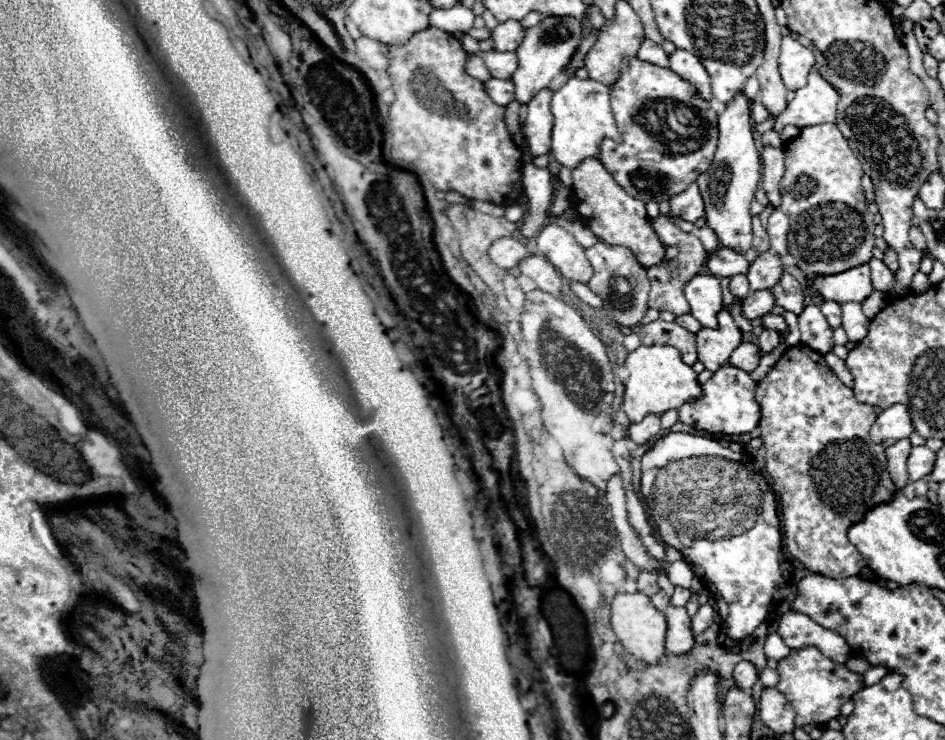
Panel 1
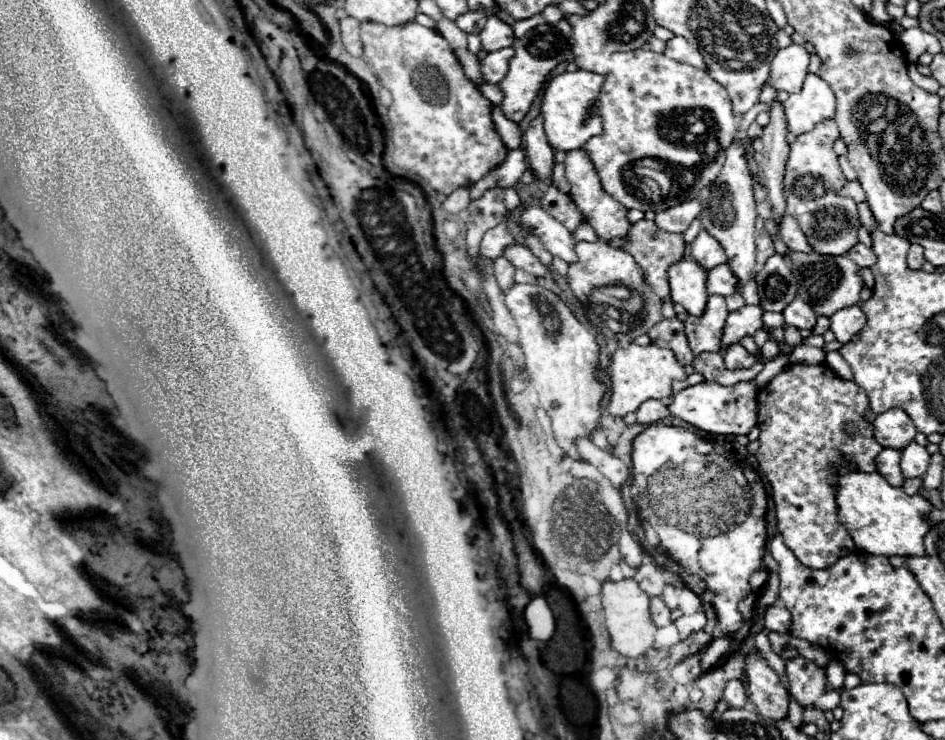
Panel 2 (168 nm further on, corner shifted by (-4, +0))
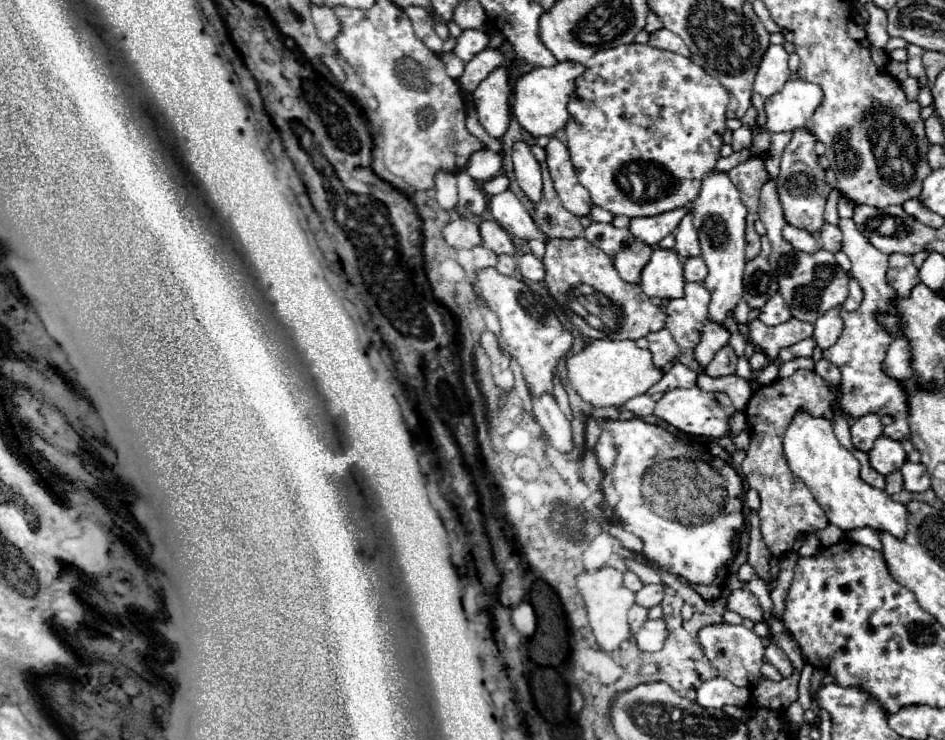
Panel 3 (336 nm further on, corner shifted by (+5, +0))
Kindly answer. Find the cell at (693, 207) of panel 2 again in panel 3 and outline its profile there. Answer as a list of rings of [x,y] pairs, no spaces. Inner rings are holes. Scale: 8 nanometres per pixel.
[[[677,208],[673,212],[663,212],[661,216],[649,216],[649,218],[633,218],[629,224],[629,230],[633,232],[633,236],[637,236],[637,240],[649,244],[649,246],[657,246],[667,234],[671,234],[681,218],[689,212],[689,208]]]

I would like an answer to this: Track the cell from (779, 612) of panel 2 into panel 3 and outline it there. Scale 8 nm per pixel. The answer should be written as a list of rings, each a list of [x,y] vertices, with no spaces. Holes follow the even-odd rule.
[[[735,590],[727,596],[727,608],[749,618],[753,622],[763,622],[763,608],[759,606],[757,596],[751,590]]]

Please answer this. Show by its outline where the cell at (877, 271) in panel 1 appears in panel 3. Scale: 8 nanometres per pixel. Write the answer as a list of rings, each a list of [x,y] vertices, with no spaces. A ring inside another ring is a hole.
[[[825,222],[825,228],[821,230],[821,244],[823,244],[823,248],[827,252],[837,254],[843,248],[843,240],[841,238],[843,238],[841,230],[837,226],[831,226],[831,224]]]

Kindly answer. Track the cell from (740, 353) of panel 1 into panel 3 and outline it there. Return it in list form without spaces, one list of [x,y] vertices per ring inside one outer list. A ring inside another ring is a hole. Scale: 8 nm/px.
[[[731,346],[721,348],[715,358],[709,362],[709,366],[705,368],[705,372],[711,378],[719,378],[719,376],[727,376],[727,374],[735,374],[737,370],[737,354]]]

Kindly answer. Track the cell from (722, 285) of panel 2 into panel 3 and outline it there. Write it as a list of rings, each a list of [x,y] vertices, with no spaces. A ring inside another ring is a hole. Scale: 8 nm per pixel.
[[[699,256],[689,258],[689,260],[683,264],[683,268],[685,268],[685,280],[687,280],[687,282],[705,282],[707,266],[705,266],[705,262],[703,262]]]

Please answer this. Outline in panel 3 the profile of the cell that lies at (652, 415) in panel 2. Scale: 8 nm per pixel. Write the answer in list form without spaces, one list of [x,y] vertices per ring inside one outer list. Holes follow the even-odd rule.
[[[641,394],[641,396],[635,396],[631,400],[627,400],[623,404],[625,410],[631,410],[637,418],[645,418],[645,416],[651,416],[653,414],[653,408],[655,408],[655,402],[647,396],[647,394]]]

